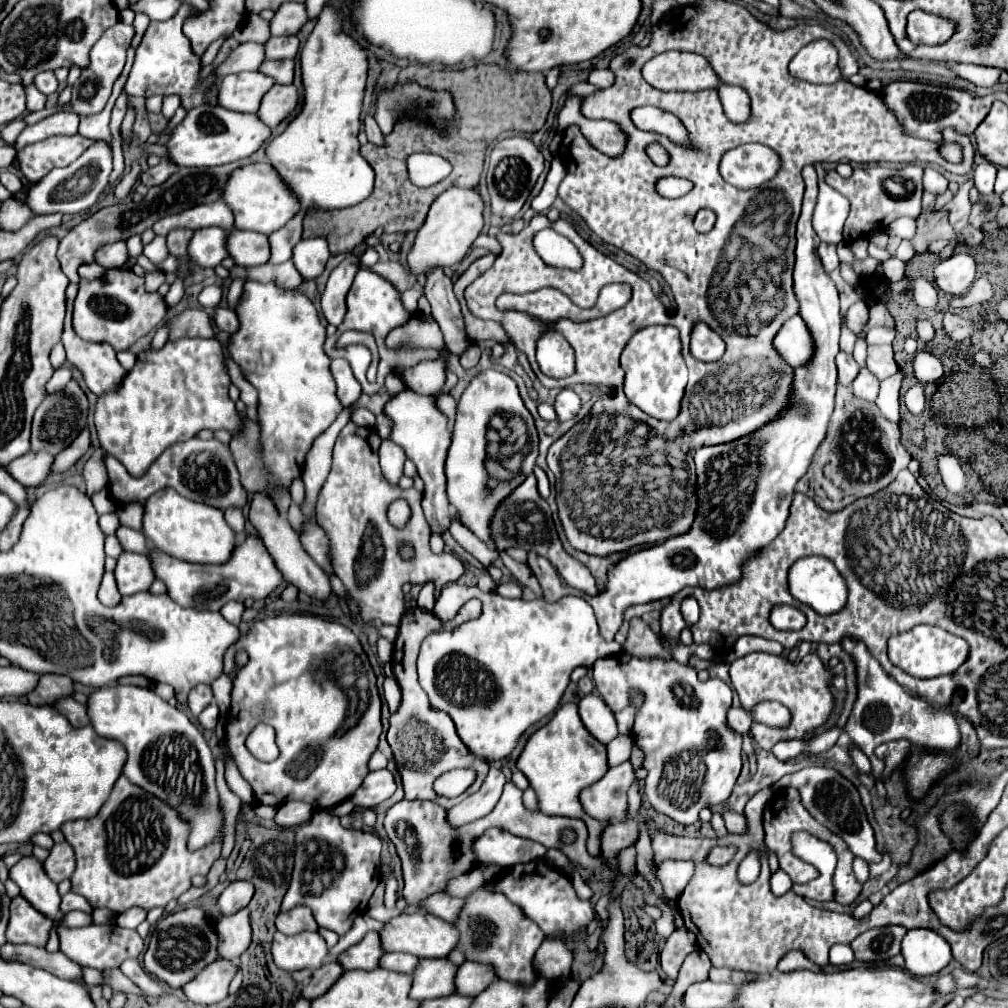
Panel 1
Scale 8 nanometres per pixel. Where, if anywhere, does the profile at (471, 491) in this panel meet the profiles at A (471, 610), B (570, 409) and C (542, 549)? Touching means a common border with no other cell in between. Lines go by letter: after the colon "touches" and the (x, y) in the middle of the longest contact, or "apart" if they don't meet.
A: apart
B: apart
C: touches (500, 503)

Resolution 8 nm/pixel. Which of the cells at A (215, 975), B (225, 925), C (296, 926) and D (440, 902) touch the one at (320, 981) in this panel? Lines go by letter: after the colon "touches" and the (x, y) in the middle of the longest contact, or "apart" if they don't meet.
A: apart
B: apart
C: apart
D: apart

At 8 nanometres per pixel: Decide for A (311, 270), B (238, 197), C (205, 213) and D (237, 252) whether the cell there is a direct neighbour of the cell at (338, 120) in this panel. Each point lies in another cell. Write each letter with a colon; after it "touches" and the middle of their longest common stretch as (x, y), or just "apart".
A: touches (293, 248)
B: touches (289, 192)
C: apart
D: touches (269, 249)

